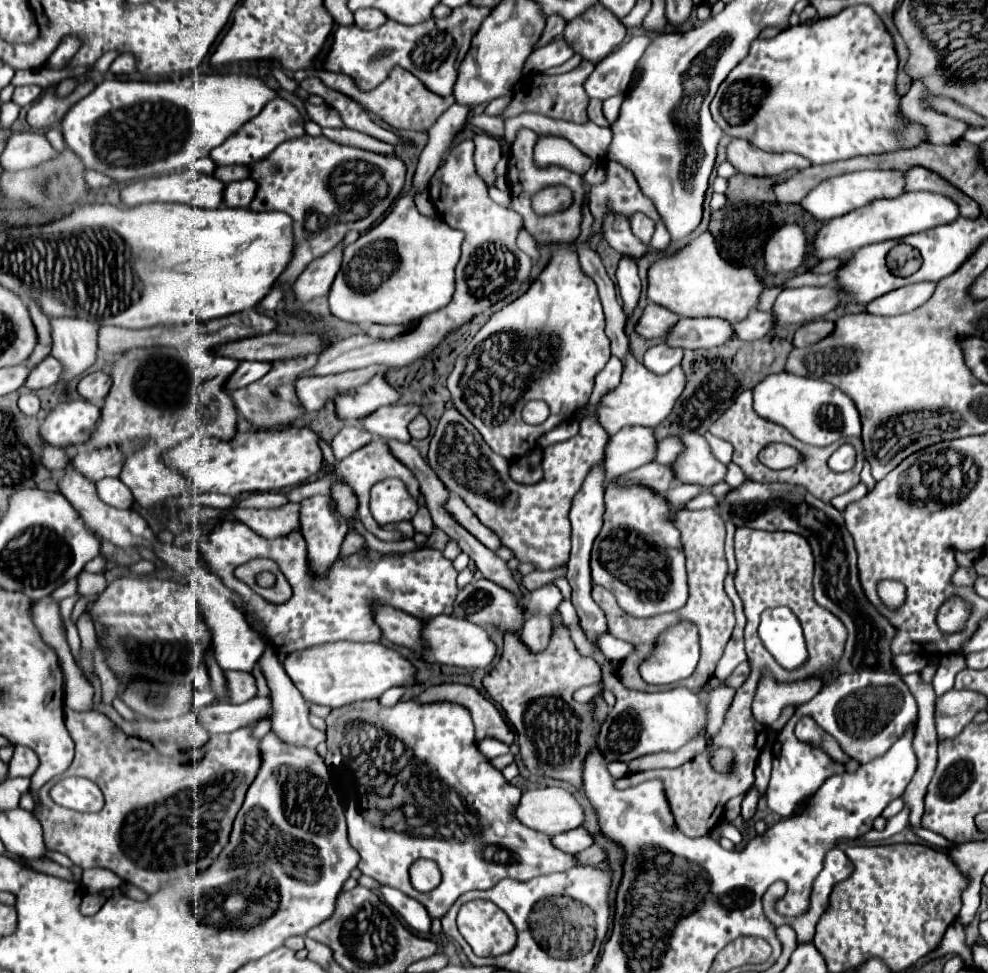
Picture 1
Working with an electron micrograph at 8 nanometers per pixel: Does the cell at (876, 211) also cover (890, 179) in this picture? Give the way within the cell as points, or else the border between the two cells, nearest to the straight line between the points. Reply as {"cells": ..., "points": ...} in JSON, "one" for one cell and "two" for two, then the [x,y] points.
{"cells":"two","points":[[826,222],[853,212],[857,208],[862,208],[864,205],[871,204],[872,201],[896,198],[906,194],[906,192]]}

